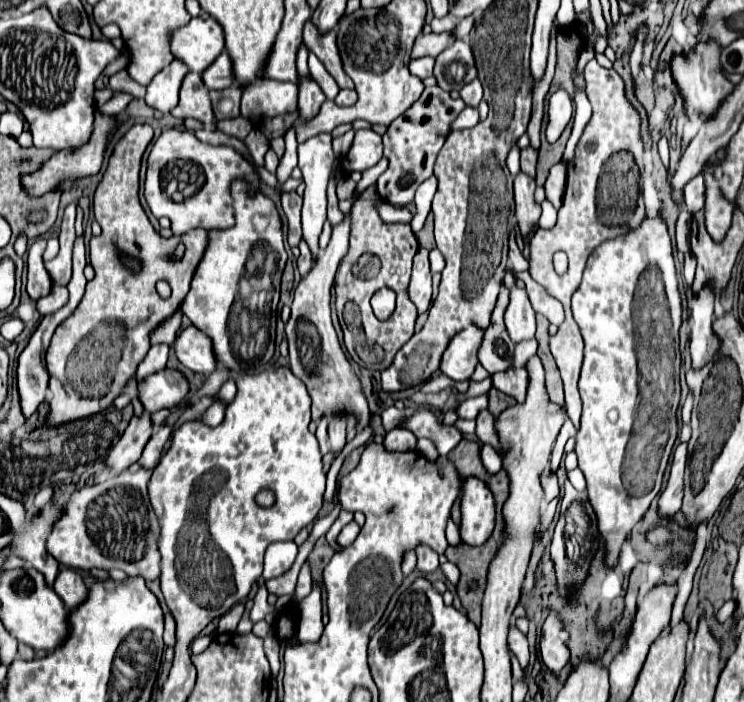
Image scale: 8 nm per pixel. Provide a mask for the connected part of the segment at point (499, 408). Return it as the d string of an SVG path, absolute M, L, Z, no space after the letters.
M492 387L492 415L494 415L494 417L498 417L504 409L508 409L508 407L512 407L512 405L516 405L516 401L514 401L512 397L500 393L498 389Z

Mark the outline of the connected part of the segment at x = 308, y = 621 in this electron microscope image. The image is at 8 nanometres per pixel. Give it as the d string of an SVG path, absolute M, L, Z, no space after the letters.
M314 585L312 593L300 601L298 607L298 621L296 621L296 639L298 643L304 641L318 641L322 635L324 623L322 623L322 601L320 601L320 589Z

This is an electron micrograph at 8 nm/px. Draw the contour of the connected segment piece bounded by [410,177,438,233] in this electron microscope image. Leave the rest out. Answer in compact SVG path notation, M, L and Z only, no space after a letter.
M430 177L426 179L418 191L416 191L416 197L414 197L414 203L416 203L416 213L414 213L414 219L412 219L412 229L414 233L418 233L422 227L424 227L424 221L426 221L426 215L430 213L430 203L432 203L432 197L436 193L436 187L438 187L438 179L436 177Z

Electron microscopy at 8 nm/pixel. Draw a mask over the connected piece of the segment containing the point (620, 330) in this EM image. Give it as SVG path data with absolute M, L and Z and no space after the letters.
M660 217L644 219L644 223L636 231L630 231L628 235L620 235L614 241L606 241L600 247L596 247L588 259L582 285L572 295L572 313L574 313L574 319L582 331L584 343L586 343L582 375L578 381L578 389L584 407L582 407L580 431L576 435L576 455L578 455L578 467L582 469L586 483L588 483L588 499L598 515L598 529L600 529L602 537L606 539L606 551L608 551L606 565L608 567L612 567L618 561L618 553L620 553L620 547L622 547L626 535L632 531L632 527L638 523L638 519L646 513L646 509L650 507L650 501L658 493L658 491L652 491L648 497L632 497L632 495L628 495L628 491L622 485L624 449L630 439L630 429L632 429L636 407L638 407L638 367L636 367L636 351L634 351L632 299L634 299L634 289L636 289L638 277L652 263L658 265L662 271L666 297L670 301L670 311L672 311L672 323L674 323L674 327L680 327L682 299L680 299L680 291L678 291L672 243L670 243L670 237L666 231L666 223Z

